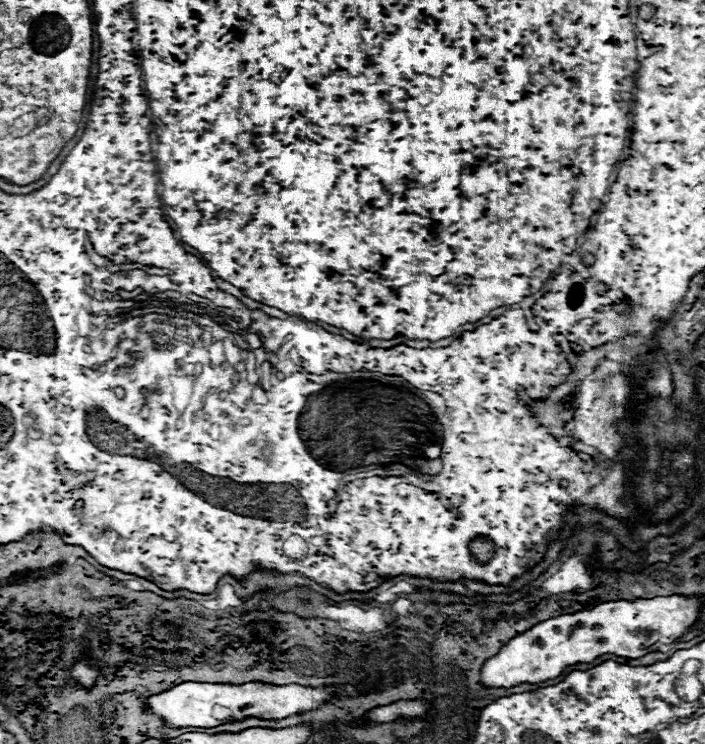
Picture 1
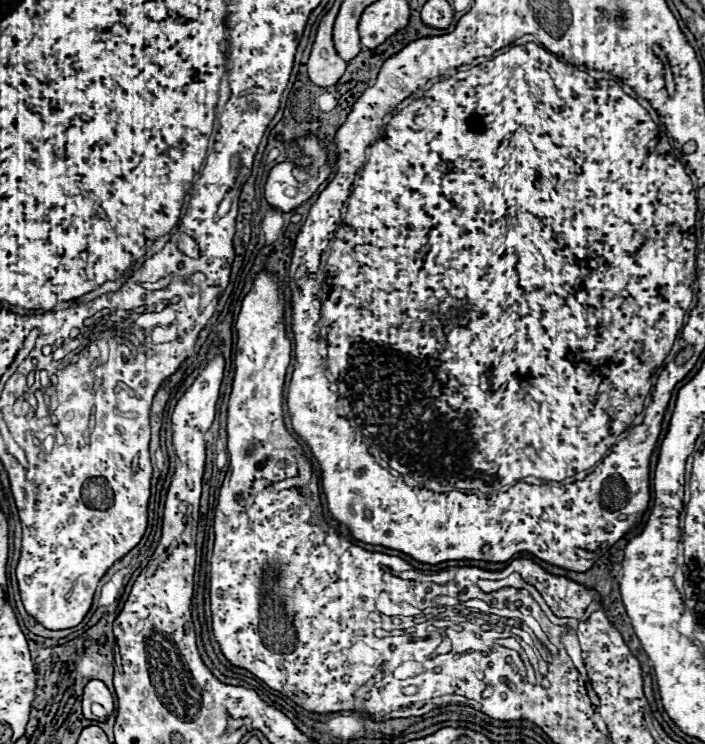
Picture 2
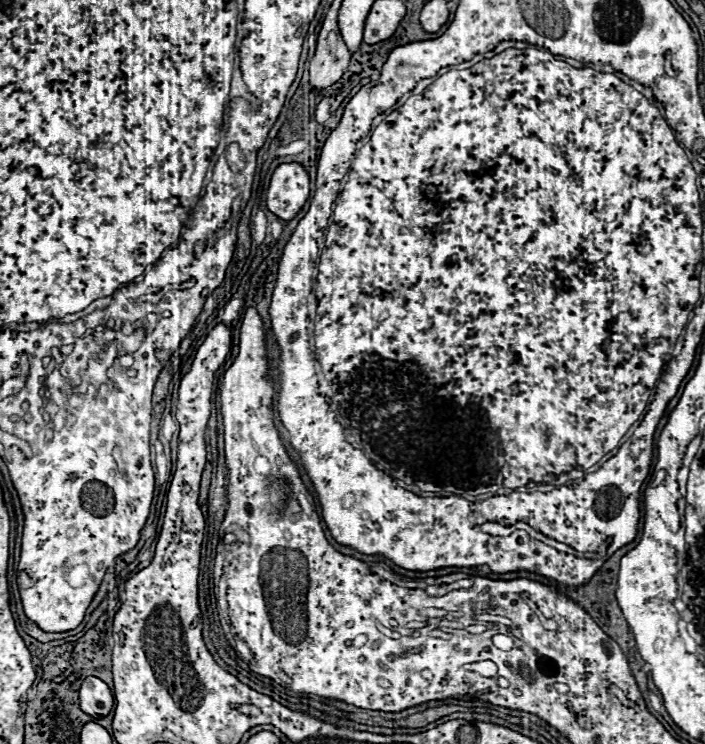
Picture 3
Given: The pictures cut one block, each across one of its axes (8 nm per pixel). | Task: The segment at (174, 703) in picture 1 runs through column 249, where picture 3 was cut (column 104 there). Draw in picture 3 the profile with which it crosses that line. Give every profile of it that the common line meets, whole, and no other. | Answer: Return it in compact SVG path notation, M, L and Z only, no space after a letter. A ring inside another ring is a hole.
M88 676L80 688L80 706L82 712L86 712L88 716L102 718L110 714L114 706L114 696L106 686L106 682L102 682L96 676Z

